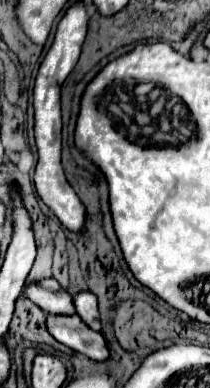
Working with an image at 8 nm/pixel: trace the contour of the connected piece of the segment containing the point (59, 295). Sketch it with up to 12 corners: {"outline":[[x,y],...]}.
{"outline":[[53,278],[27,286],[47,314],[75,314],[71,294]]}

